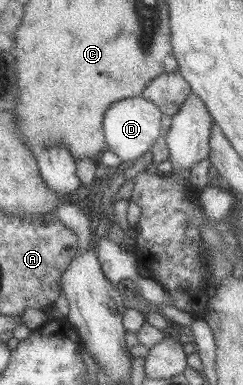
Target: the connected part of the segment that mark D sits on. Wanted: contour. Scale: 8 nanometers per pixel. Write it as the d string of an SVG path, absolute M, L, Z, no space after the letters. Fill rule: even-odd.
M141 96L123 98L118 102L113 102L103 114L102 119L107 148L122 162L135 161L144 152L148 152L154 140L161 135L161 116L159 108Z

